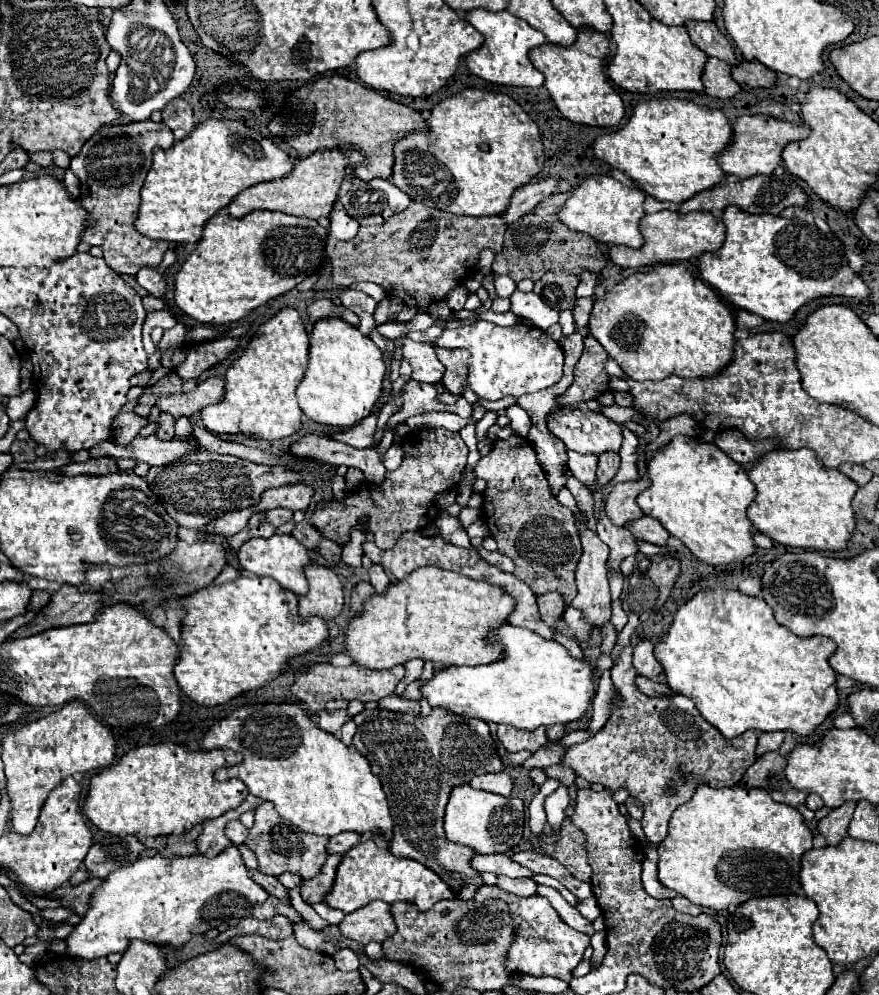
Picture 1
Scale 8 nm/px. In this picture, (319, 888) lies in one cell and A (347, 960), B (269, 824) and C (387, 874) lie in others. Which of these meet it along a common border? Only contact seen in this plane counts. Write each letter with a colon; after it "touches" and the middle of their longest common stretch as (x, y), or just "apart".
A: apart
B: touches (318, 872)
C: touches (334, 878)

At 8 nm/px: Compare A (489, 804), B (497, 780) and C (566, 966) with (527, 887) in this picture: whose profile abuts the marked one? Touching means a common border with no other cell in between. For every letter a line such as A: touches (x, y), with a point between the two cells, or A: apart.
A: apart
B: apart
C: touches (513, 894)

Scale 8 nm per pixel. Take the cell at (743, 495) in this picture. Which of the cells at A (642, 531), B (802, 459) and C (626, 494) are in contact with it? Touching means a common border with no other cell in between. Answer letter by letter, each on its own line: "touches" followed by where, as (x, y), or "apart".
A: touches (658, 521)
B: touches (751, 501)
C: touches (639, 493)

